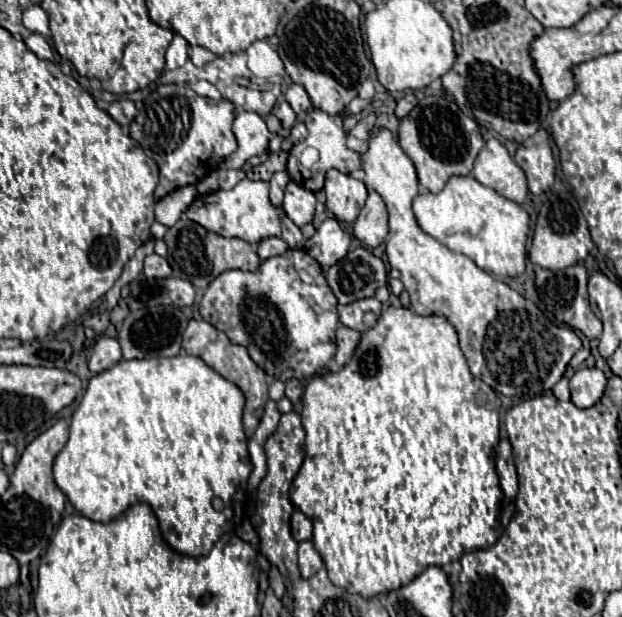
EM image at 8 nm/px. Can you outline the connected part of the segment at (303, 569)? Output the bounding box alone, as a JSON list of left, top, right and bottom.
[298,541,324,579]

